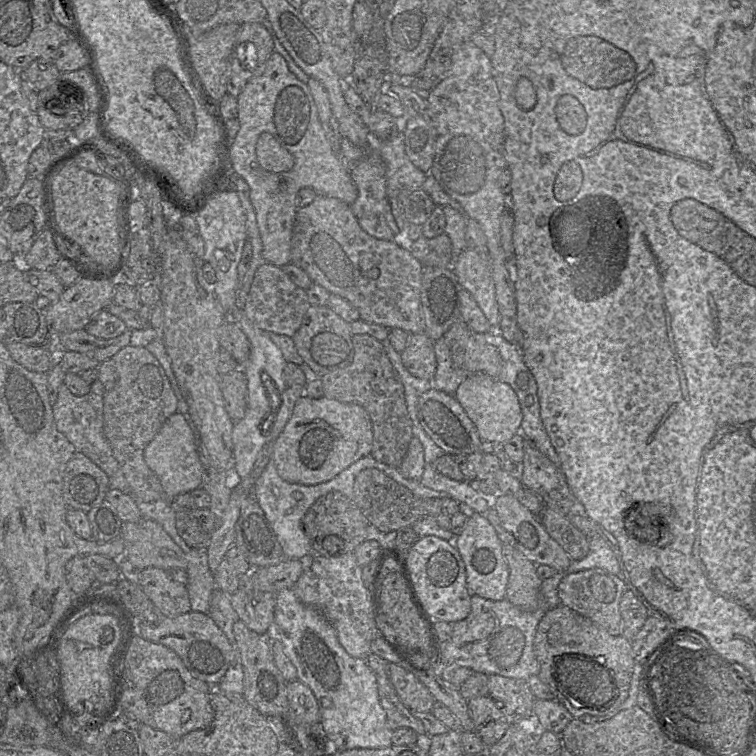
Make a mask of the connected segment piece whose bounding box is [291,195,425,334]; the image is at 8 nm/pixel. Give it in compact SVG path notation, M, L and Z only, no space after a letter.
M316 195L307 206L297 210L291 237L291 263L304 270L311 281L347 300L358 312L359 320L399 328L410 334L425 334L421 310L422 263L410 250L393 240L377 239L359 225L350 205L325 195Z

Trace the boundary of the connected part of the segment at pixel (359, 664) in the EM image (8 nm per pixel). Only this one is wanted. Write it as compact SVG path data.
M293 589L275 595L273 634L280 639L284 653L297 670L297 679L314 693L320 709L320 725L332 746L338 751L350 749L379 749L392 745L386 711L380 704L377 680L365 659L350 656L340 644L334 627L320 611L303 604Z

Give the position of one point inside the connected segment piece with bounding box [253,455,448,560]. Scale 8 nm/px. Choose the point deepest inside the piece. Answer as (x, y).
(284, 504)

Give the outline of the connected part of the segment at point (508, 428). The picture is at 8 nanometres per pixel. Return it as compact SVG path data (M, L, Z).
M475 373L459 385L454 397L475 424L482 442L505 443L519 433L523 414L518 397L509 384L484 373Z

